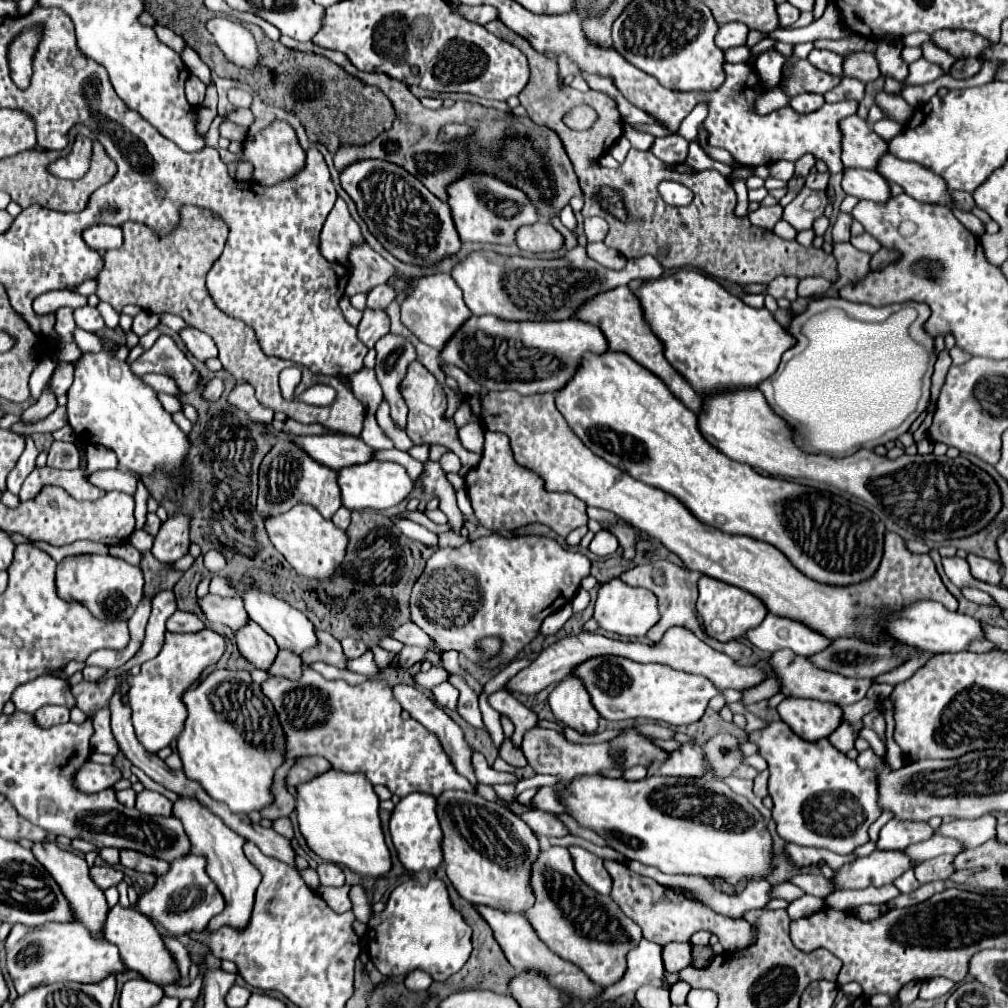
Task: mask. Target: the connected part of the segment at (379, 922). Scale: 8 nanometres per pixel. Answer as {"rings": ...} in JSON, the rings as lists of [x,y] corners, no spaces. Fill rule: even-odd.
{"rings":[[[437,878],[427,884],[407,880],[391,892],[387,908],[373,914],[367,928],[367,952],[375,968],[385,976],[403,976],[419,968],[431,974],[435,982],[445,982],[469,960],[471,928],[451,906],[445,882]]]}

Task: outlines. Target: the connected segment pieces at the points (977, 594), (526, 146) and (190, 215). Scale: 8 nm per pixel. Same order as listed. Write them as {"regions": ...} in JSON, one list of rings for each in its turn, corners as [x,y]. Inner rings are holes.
{"regions":[[[[965,586],[961,592],[963,592],[963,596],[965,596],[967,600],[971,600],[971,602],[975,602],[975,604],[995,604],[991,596],[985,596],[985,592],[981,592],[981,590],[977,590],[977,588]]],[[[281,36],[281,42],[293,50],[323,54],[325,58],[333,60],[337,66],[347,70],[351,76],[359,78],[363,84],[377,86],[387,98],[393,100],[393,108],[395,108],[397,116],[395,116],[395,122],[393,122],[391,129],[379,134],[373,142],[363,144],[363,146],[351,146],[351,144],[339,146],[337,154],[333,156],[337,170],[343,170],[345,164],[349,166],[351,162],[357,162],[363,158],[389,160],[389,162],[405,168],[409,174],[417,176],[427,186],[427,190],[431,190],[443,202],[447,202],[447,192],[445,192],[447,184],[461,178],[467,170],[487,172],[487,174],[495,174],[497,178],[503,178],[505,182],[511,182],[513,186],[523,190],[531,198],[531,202],[535,204],[539,216],[547,218],[547,220],[557,216],[561,212],[561,208],[565,204],[569,204],[569,200],[573,196],[581,194],[573,166],[563,150],[563,142],[559,140],[559,136],[551,128],[547,128],[547,136],[543,136],[543,134],[539,134],[541,128],[535,122],[531,122],[527,116],[523,116],[523,118],[513,116],[511,112],[499,112],[495,108],[485,108],[477,102],[455,102],[451,108],[441,106],[439,110],[427,110],[419,102],[419,98],[415,98],[409,92],[409,88],[403,82],[391,80],[389,76],[383,76],[383,74],[361,72],[341,52],[317,48],[311,42],[297,42],[289,36]],[[451,122],[467,124],[475,130],[475,134],[463,142],[439,144],[437,132],[441,130],[441,126],[451,124]]],[[[183,206],[179,214],[179,224],[165,236],[151,232],[151,228],[145,228],[139,222],[129,221],[121,226],[124,242],[119,250],[105,252],[105,268],[97,276],[97,298],[109,302],[117,312],[121,312],[121,308],[127,304],[135,304],[147,312],[169,312],[181,316],[193,328],[209,334],[215,340],[219,348],[219,360],[225,366],[225,370],[233,374],[235,380],[249,382],[255,388],[257,400],[261,404],[265,404],[271,410],[281,410],[287,414],[287,418],[293,418],[301,424],[321,424],[331,432],[359,436],[363,430],[365,408],[351,394],[351,390],[343,386],[341,378],[313,374],[307,372],[307,368],[301,368],[303,380],[295,388],[295,394],[305,392],[313,384],[333,386],[337,390],[337,396],[329,406],[311,406],[299,400],[285,400],[281,396],[279,372],[291,366],[291,362],[265,356],[259,348],[253,328],[247,326],[243,320],[231,318],[225,312],[221,312],[205,288],[205,276],[223,252],[223,244],[227,240],[227,226],[215,214],[197,206]]]]}

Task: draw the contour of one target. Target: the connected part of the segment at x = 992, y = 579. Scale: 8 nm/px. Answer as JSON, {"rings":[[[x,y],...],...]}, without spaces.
{"rings":[[[969,554],[967,562],[969,562],[969,568],[971,568],[971,576],[975,580],[999,586],[999,580],[1001,580],[1001,572],[999,572],[1001,570],[1001,562],[991,562],[991,560],[979,558],[975,554]]]}

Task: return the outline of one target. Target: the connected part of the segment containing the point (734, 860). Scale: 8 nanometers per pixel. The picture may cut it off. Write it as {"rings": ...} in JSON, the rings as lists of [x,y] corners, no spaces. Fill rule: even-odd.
{"rings":[[[599,774],[593,776],[579,776],[575,778],[571,784],[565,784],[565,788],[559,792],[561,800],[565,802],[565,806],[569,808],[571,816],[581,824],[587,826],[591,830],[595,830],[597,834],[601,834],[619,854],[623,854],[627,860],[639,860],[647,866],[655,866],[665,874],[685,874],[685,876],[701,876],[701,878],[723,878],[725,882],[731,884],[739,884],[741,880],[745,884],[753,882],[753,880],[765,880],[771,872],[773,872],[773,838],[767,830],[767,822],[765,818],[759,814],[759,810],[745,798],[735,794],[725,782],[721,780],[709,780],[709,778],[673,778],[673,776],[651,776],[651,778],[643,778],[639,782],[627,782],[623,778],[605,778]]]}

